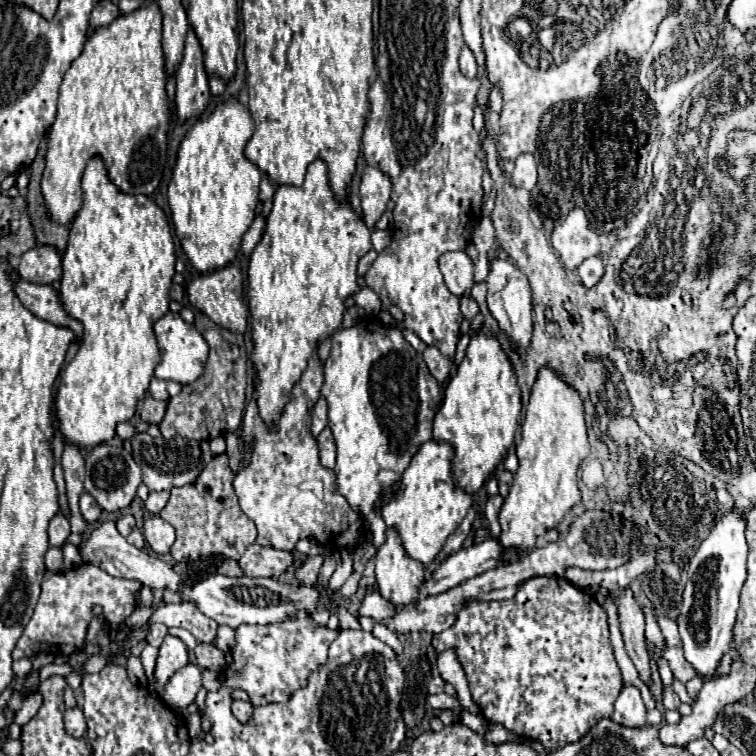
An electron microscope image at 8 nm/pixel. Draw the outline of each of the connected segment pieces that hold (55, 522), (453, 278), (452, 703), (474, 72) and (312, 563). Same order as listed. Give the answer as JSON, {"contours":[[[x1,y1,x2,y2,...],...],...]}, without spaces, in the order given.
{"contours":[[[56,514,50,520,48,536,50,536,50,546,62,546,68,538,68,518,62,514]],[[446,252,440,256,440,270,446,288,454,296,464,296,474,284,474,264,466,252]],[[436,694,436,696,427,696,427,701,432,704,432,708,436,710,454,710,454,712,460,712,460,702,454,698,454,696,448,696,448,694]],[[464,46,462,48,462,54,460,54,460,72,468,78,476,78,478,76,478,66,476,66,476,60,472,56,472,52]],[[320,554,320,556,314,556,314,558,306,558,304,562,298,564,296,578,300,580,300,584,312,586,316,582,316,576,318,576,318,570,320,570,324,558,326,558,326,554]]]}

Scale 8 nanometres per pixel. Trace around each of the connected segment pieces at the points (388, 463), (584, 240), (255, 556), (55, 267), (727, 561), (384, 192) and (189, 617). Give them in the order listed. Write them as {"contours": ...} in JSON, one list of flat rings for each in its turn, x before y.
{"contours":[[[358,322,352,328,338,330,332,336,332,352,324,362,324,386,322,396,328,402,328,426,334,434,338,460,336,482,338,492,350,502,350,506,368,520,376,549,384,542,386,524,374,510,382,492,392,490,408,468,412,456,420,444,432,438,432,420,440,408,442,392,438,380,428,372,422,354,418,354,398,328,384,328,374,322]],[[570,210,568,218,554,228,552,246,568,270,600,252,600,234,590,228,584,210]],[[252,544,246,548,246,552,242,554,242,558,238,560,242,572,246,576,262,576,262,578,278,578,282,576,286,570,290,570,294,566,296,558,292,552,268,552,266,548]],[[38,244,22,254,18,266,20,278,34,284,52,284,62,278,62,256,54,246]],[[732,510,714,524,710,536,700,544,692,556,686,576,688,582,682,594,682,608,678,616,678,632,682,640,684,658,700,678,714,678,724,654,730,652,732,628,738,612,740,590,746,580,748,546,744,538,744,520,740,510]],[[368,166,362,174,360,182,360,198,362,198,362,214,368,228,374,228,374,224,380,220,380,216,386,210,386,204,390,200,392,182,390,178,380,172,374,166]],[[192,602,166,604,162,608,156,608,150,618,150,624,152,622,186,628,198,642,214,642,218,630,218,624,214,620,208,620,208,616,204,616]]]}

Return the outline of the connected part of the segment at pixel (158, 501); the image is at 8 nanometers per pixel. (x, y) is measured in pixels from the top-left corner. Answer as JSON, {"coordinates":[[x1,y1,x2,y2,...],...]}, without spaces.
{"coordinates":[[150,492,148,500,144,502,146,510,148,510,150,514,158,514,158,512,160,512,160,510,166,506,168,496,170,496,170,492]]}

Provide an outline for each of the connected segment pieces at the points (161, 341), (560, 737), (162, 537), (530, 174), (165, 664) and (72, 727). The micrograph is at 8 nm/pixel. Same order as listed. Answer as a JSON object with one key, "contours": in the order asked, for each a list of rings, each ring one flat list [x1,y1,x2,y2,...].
{"contours":[[[178,312,164,314,154,324,154,334,162,352,162,362,156,366,154,376,158,380,174,380,178,384,192,384,200,376,200,372,204,372,204,364,208,358,208,344,202,338,202,334,192,324,184,322]],[[534,576,520,584,512,600,466,604,448,630,432,636,432,646,438,654,444,650,456,652,472,698,486,720,504,724,504,728,522,738,538,740,548,750,558,750,584,738,602,718,610,718,614,700,622,690,622,674,610,644,604,608,592,594,576,588,566,578]],[[150,516,148,520,144,520,142,534,156,554,170,552,170,546,174,544,174,528,160,516]],[[520,154,516,158,516,168,512,172,512,184,516,188,532,190,536,186,536,162,532,154]],[[166,636,162,646,160,646,160,656,158,656,158,662,156,662,156,672,154,672,156,674,156,684,152,684,150,690,160,696,168,678,186,664,188,664,186,644,176,636]],[[68,708,64,712,64,724,66,724,66,732,74,738,82,738,86,732,86,720,80,708]]]}

